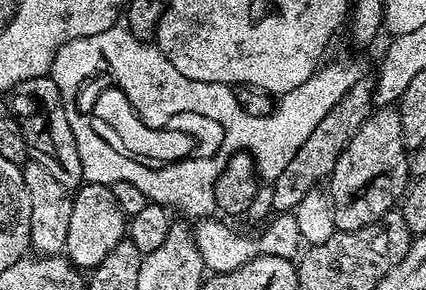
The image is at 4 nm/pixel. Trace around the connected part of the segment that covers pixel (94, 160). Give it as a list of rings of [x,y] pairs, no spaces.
[[[117,25],[105,30],[112,39],[108,43],[116,43],[112,47],[112,63],[120,63],[120,67],[128,67],[132,71],[132,63],[136,63],[136,95],[128,95],[117,89],[109,89],[99,94],[98,101],[88,114],[69,114],[70,129],[74,133],[74,141],[78,145],[78,157],[82,157],[82,173],[84,183],[129,183],[136,191],[141,191],[145,200],[160,203],[169,209],[187,207],[197,217],[208,217],[216,207],[216,182],[226,169],[231,155],[244,152],[251,155],[256,163],[259,178],[265,181],[277,179],[292,160],[294,153],[302,149],[306,137],[314,133],[314,129],[346,93],[362,77],[362,71],[356,63],[347,63],[340,59],[337,63],[325,62],[298,89],[290,89],[290,93],[279,96],[275,100],[276,108],[272,115],[251,115],[236,100],[231,86],[226,83],[207,83],[182,77],[171,65],[160,48],[151,42],[134,37],[123,26]]]

